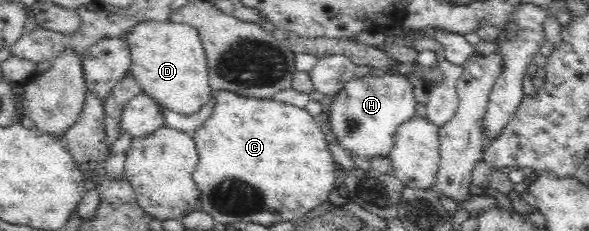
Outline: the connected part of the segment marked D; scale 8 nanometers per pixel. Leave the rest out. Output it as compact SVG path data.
M142 21L126 34L131 52L132 75L143 89L162 107L190 115L204 105L212 104L215 89L210 86L204 44L198 30L187 23L167 21Z

